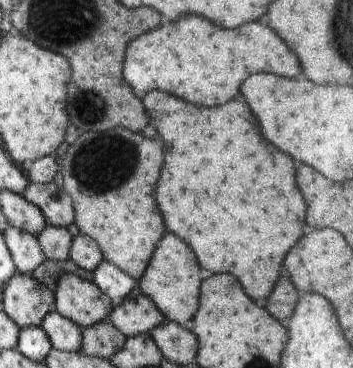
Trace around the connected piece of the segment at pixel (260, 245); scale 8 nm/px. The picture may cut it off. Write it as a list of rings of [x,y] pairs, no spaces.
[[[148,91],[140,97],[140,101],[144,111],[148,111],[148,113],[158,111],[158,119],[156,119],[158,121],[158,133],[162,135],[164,145],[166,145],[164,167],[162,167],[162,175],[160,175],[160,181],[158,181],[158,187],[156,187],[156,203],[158,203],[162,215],[164,215],[166,227],[194,249],[196,259],[198,259],[202,269],[208,269],[212,273],[232,273],[242,283],[246,295],[250,295],[252,299],[268,299],[268,295],[274,289],[274,283],[278,279],[278,271],[282,267],[282,261],[284,261],[288,249],[304,235],[302,225],[304,225],[304,219],[306,219],[306,203],[304,203],[304,197],[294,183],[294,175],[296,175],[294,161],[290,157],[286,157],[284,153],[278,153],[278,149],[272,143],[268,143],[264,139],[264,135],[260,135],[258,119],[254,119],[254,115],[252,115],[252,111],[246,103],[242,105],[236,99],[232,99],[230,103],[224,103],[220,107],[196,107],[192,103],[186,103],[186,101],[176,99],[168,93],[162,93],[162,91]]]

